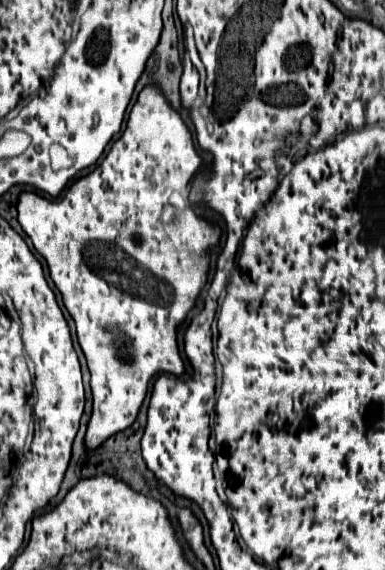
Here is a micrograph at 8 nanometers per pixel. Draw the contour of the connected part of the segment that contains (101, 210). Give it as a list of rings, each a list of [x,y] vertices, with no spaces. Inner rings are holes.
[[[147,86],[133,106],[125,132],[111,146],[101,166],[65,190],[63,200],[49,202],[35,192],[19,196],[19,224],[49,266],[49,276],[75,320],[79,346],[91,372],[93,414],[85,434],[87,452],[135,422],[153,374],[173,372],[179,376],[185,370],[177,348],[177,326],[185,320],[205,284],[207,250],[219,242],[219,230],[199,218],[189,202],[189,184],[199,168],[201,156],[195,152],[193,136],[179,112],[167,104],[159,88]],[[173,206],[177,208],[173,222],[163,224],[161,216],[170,222]]]

